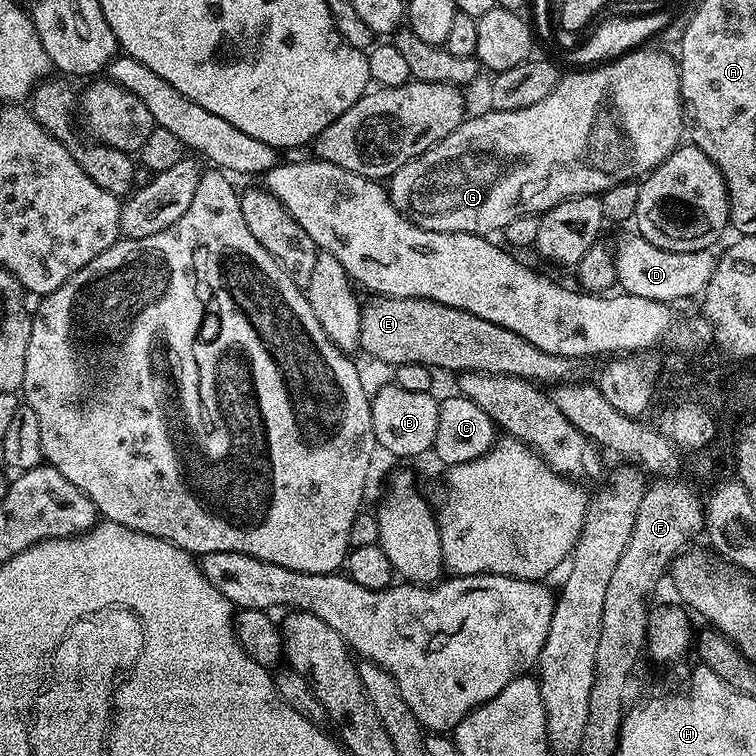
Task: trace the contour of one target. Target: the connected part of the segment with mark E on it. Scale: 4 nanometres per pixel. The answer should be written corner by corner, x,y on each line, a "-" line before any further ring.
376,296
361,307
362,334
360,348
368,351
376,360
395,366
398,364
427,364
433,370
445,368
448,372
485,372
491,376
517,376
530,380
537,386
567,385
573,378
573,361
564,356
546,354
546,350
538,350
538,346
530,346
526,338
518,338
514,330
506,330
506,326
494,326
494,322
486,322
486,318
478,318
474,314
466,314
466,310
458,310
454,306
442,306
442,302
434,302
426,298
394,298
393,296

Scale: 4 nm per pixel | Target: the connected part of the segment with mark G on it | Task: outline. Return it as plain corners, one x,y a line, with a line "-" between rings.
644,46
639,50
625,52
623,56
617,56
614,60
601,63
599,66
588,66
583,70
576,70
580,72
572,72
561,75
560,81
554,86
554,90
550,90
550,94
546,94
546,98
542,98
542,102
534,102
534,106
526,106
522,110
510,110
509,112
497,112
495,110
478,117
468,116
463,124
458,126
458,130
454,130
454,134
450,134
446,138
442,138
442,142
438,142
430,150
426,150
418,158
407,160
406,163
397,170
394,175
387,181
386,187
388,189
388,196
392,200
393,206
402,213
410,222
414,222
418,226
422,226
425,230
438,230
439,232
475,232
477,234
493,234
499,233
510,222
514,222
516,218
524,215
543,214
551,210
554,206
558,206
564,200
573,200
575,196
599,196
601,192
610,190
619,184
627,184
629,182
639,181
641,178
652,172
663,160
671,154
676,148
680,147
682,143
682,129
685,127
686,121
684,119
684,106
680,103
680,66
675,59
672,60
664,52
651,52
651,47

